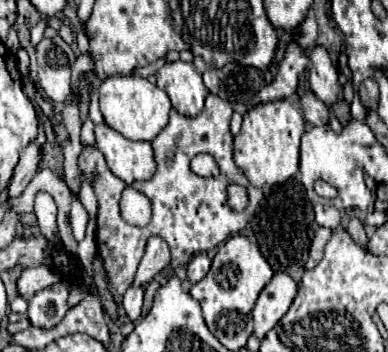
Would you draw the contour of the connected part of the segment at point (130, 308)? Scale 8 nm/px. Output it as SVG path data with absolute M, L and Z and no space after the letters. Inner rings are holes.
M130 287L126 293L124 293L124 299L122 299L122 307L128 315L128 319L132 323L136 323L140 319L140 311L142 311L142 297L144 297L144 289L142 287Z

